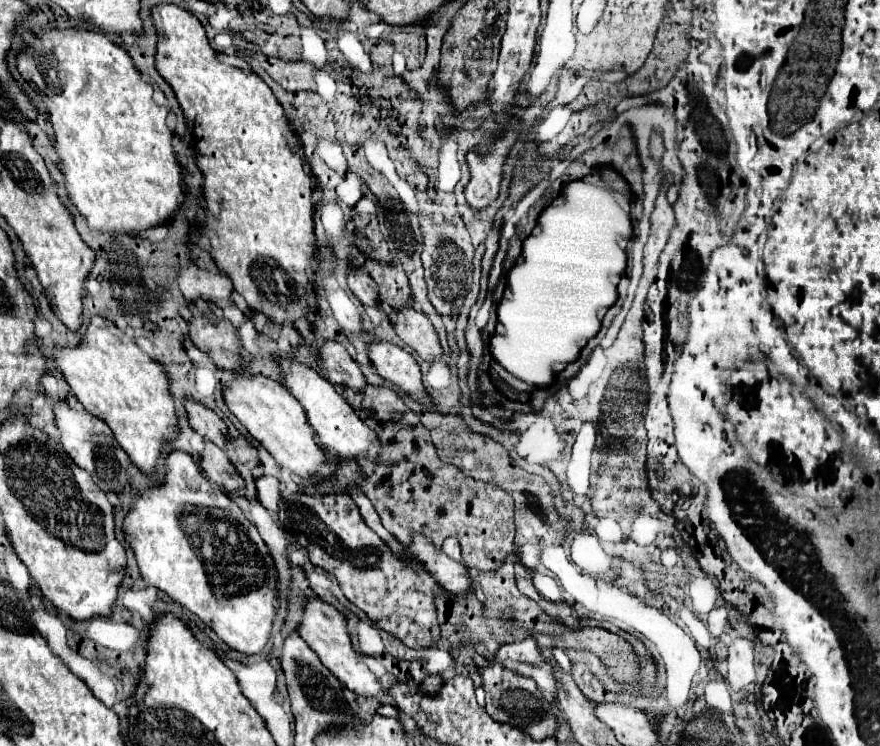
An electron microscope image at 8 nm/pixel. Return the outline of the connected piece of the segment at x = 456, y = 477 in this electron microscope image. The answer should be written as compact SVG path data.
M369 385L369 393L365 393L365 405L361 411L357 411L361 419L371 417L379 423L377 435L381 437L385 445L385 453L381 453L381 465L371 465L371 461L359 461L367 475L367 483L363 485L363 493L371 499L373 507L377 509L385 529L389 529L399 541L411 543L415 533L421 533L429 537L429 541L435 545L435 549L441 549L441 543L447 537L457 537L465 562L477 561L478 564L465 564L468 568L476 568L479 571L495 570L505 563L507 555L513 553L515 545L515 503L513 499L501 491L497 485L489 485L483 481L477 481L473 477L467 477L461 469L455 465L443 463L437 455L437 449L431 441L429 429L421 425L419 417L393 393L389 387L373 387Z

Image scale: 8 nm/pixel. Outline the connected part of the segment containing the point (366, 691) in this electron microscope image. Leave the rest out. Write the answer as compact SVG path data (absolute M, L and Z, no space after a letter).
M309 599L305 605L305 615L301 619L301 627L299 627L299 635L309 643L309 647L319 655L321 663L327 669L333 669L333 673L339 677L339 681L353 693L363 695L363 697L373 697L373 699L387 699L385 689L381 687L377 675L365 665L365 661L361 661L361 653L357 653L353 649L351 643L351 635L347 629L347 615L341 613L339 609L335 609L333 605L327 605L319 599Z

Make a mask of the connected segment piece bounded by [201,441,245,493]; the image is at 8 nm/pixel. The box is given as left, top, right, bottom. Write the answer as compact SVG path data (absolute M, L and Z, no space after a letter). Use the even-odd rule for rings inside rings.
M207 441L207 447L201 453L201 465L205 469L207 479L211 479L213 483L225 487L227 491L239 491L239 493L245 491L243 477L239 475L235 465L229 461L227 453L217 445Z

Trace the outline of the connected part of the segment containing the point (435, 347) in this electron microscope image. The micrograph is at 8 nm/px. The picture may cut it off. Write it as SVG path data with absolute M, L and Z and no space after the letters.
M405 309L397 313L397 321L393 321L395 333L401 341L405 341L423 361L435 361L445 355L439 335L431 323L431 319L419 309Z

